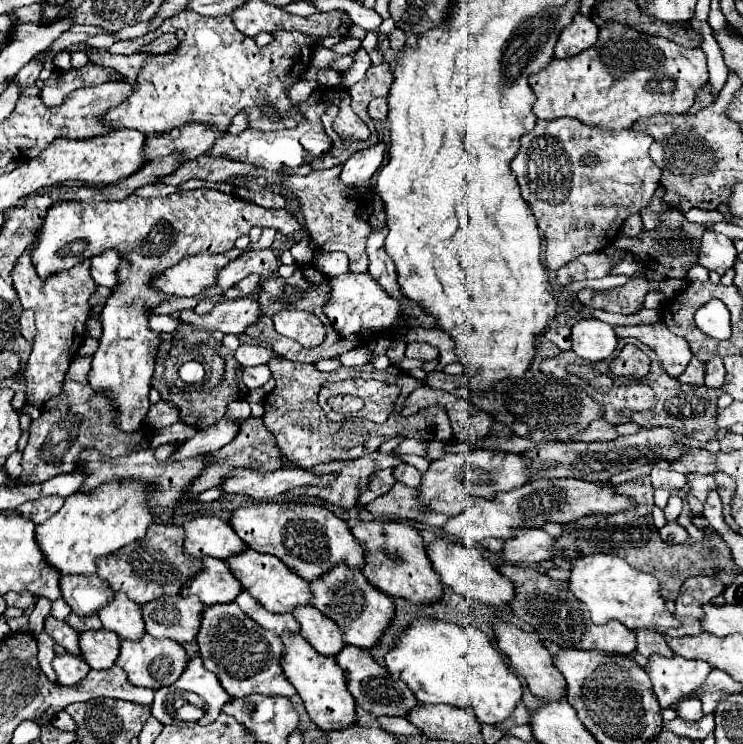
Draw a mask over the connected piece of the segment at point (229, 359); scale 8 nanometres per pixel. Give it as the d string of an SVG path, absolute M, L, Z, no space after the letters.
M215 344L215 347L221 358L225 360L223 382L211 390L185 392L181 396L181 402L168 402L181 410L179 421L187 426L195 426L195 428L213 426L217 420L223 418L227 402L233 402L233 398L243 398L243 392L247 392L241 382L243 368L235 360L234 352L221 345Z

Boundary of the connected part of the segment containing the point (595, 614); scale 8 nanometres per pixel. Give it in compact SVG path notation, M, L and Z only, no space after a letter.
M591 554L569 560L571 574L567 588L577 600L587 604L591 620L595 624L605 624L609 620L619 620L623 626L637 630L643 626L665 626L679 628L679 620L665 608L665 600L659 594L659 582L651 574L631 568L625 560L607 554Z

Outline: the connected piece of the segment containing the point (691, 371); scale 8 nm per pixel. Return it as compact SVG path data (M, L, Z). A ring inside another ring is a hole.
M693 356L691 362L687 364L685 372L683 372L677 380L683 382L683 384L697 384L697 386L701 386L701 384L703 384L703 374L705 374L705 364L699 362L699 360Z

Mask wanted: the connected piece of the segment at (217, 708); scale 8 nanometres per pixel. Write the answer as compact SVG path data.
M201 658L189 660L185 674L173 684L173 690L195 692L205 702L205 724L211 724L221 714L221 708L231 702L231 696L223 690L217 676L205 670Z

